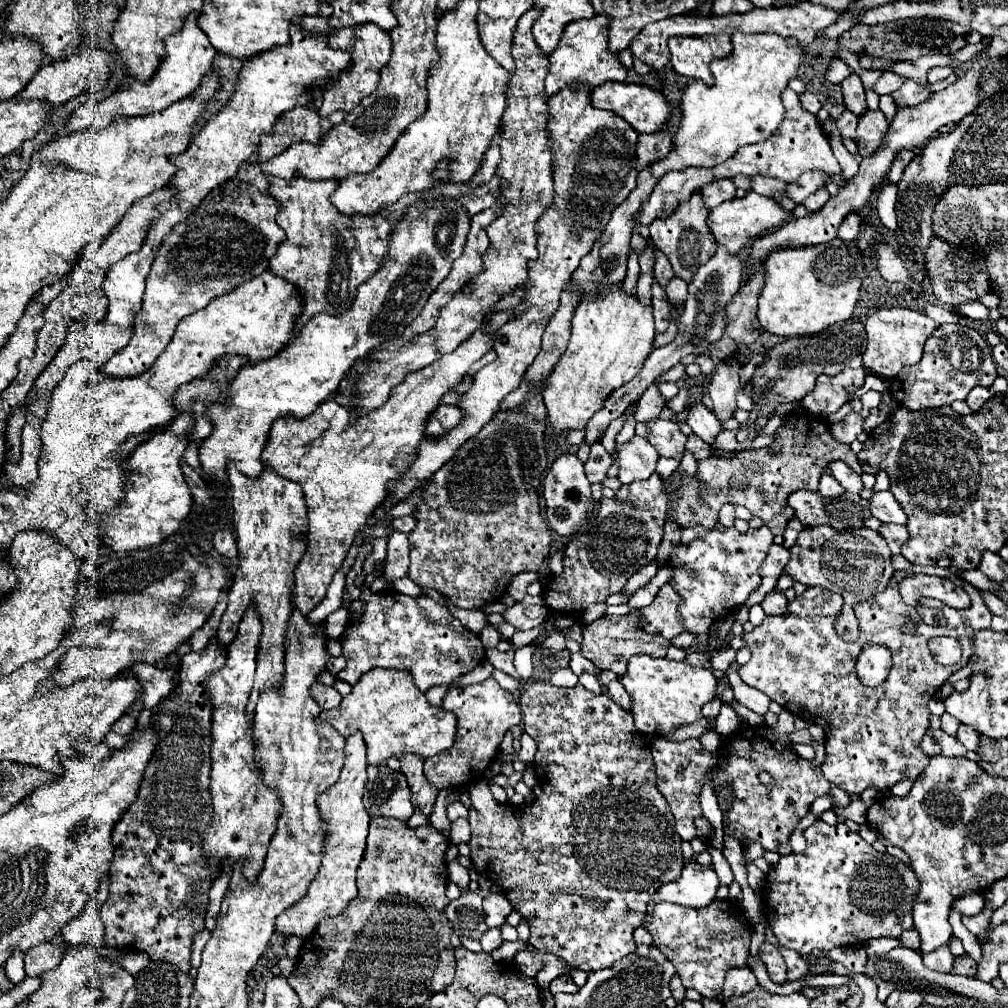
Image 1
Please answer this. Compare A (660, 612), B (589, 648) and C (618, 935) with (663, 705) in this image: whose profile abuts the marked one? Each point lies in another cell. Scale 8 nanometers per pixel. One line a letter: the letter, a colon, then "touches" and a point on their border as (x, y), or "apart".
A: apart
B: touches (640, 654)
C: touches (635, 725)

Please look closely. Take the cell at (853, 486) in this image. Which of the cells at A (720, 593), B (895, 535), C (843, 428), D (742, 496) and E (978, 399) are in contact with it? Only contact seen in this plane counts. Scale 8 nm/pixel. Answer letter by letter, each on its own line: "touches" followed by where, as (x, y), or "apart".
A: apart
B: apart
C: apart
D: touches (846, 463)
E: apart

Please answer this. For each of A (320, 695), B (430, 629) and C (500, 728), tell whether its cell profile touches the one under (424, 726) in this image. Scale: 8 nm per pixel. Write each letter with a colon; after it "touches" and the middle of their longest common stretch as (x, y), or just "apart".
A: touches (334, 708)
B: touches (393, 668)
C: touches (455, 732)

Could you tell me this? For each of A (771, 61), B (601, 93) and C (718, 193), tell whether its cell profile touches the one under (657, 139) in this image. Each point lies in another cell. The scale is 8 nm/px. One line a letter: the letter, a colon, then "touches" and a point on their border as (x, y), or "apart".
A: touches (667, 153)
B: touches (653, 132)
C: apart

